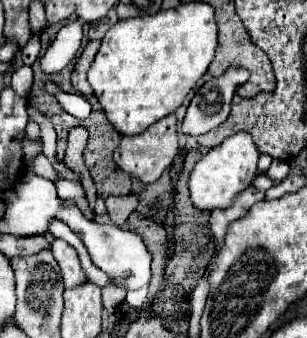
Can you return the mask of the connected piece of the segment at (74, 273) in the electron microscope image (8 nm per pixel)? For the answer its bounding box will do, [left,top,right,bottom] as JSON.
[52,238,88,288]

